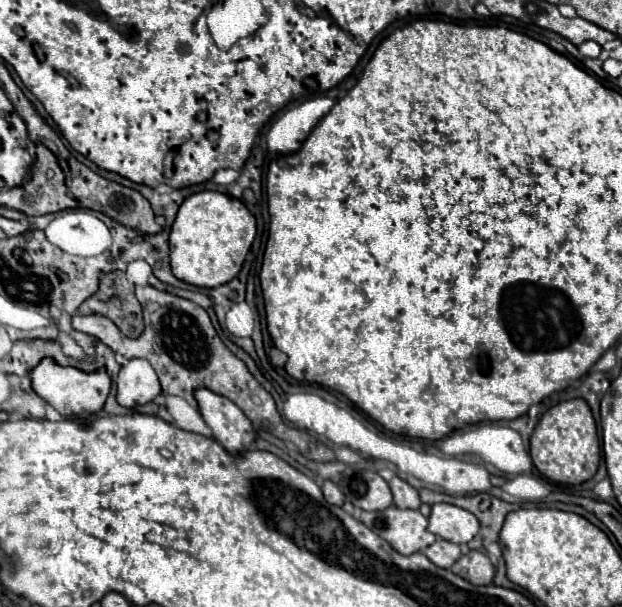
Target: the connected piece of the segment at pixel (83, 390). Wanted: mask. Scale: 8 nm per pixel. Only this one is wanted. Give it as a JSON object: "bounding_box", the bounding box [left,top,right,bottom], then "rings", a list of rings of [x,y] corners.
{"bounding_box":[30,360,110,418],"rings":[[[42,360],[30,374],[32,388],[38,396],[42,396],[48,404],[52,404],[64,418],[80,418],[80,416],[94,416],[104,408],[104,402],[110,392],[110,376],[106,370],[98,370],[86,374],[78,368],[62,368],[56,366],[52,360]]]}

